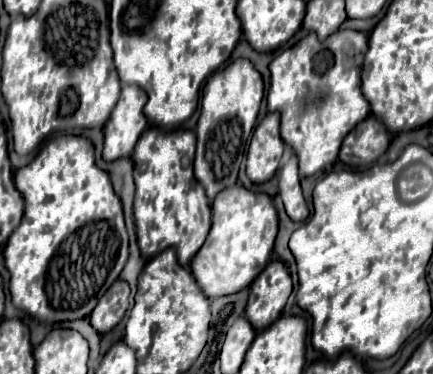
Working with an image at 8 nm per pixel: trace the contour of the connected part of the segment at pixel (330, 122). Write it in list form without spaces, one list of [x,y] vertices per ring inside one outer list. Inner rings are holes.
[[[338,30],[320,42],[314,34],[308,34],[298,44],[286,48],[270,62],[270,90],[268,110],[278,110],[282,116],[280,134],[282,140],[292,146],[300,160],[300,176],[312,176],[328,164],[334,164],[342,138],[370,114],[370,104],[360,90],[360,66],[368,50],[368,34],[358,30]]]

